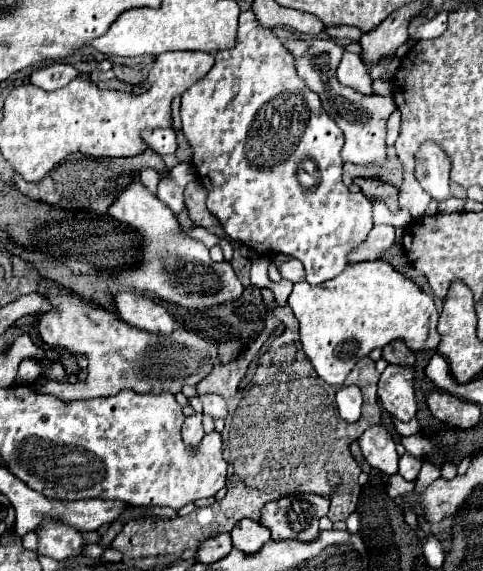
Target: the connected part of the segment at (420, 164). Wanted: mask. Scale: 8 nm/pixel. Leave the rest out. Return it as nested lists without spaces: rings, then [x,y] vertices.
[[[425,141],[419,147],[417,159],[415,159],[415,177],[421,183],[421,187],[437,201],[449,199],[449,169],[451,159],[441,149],[441,145],[433,141]]]

